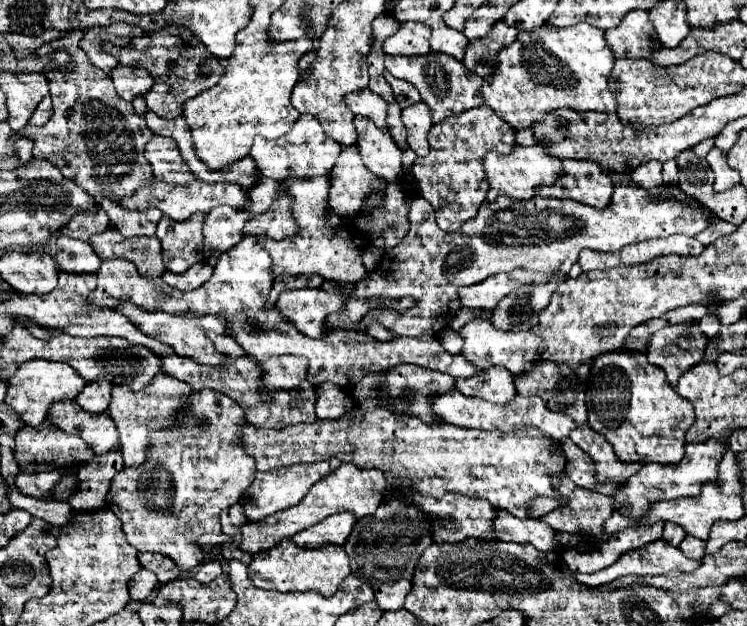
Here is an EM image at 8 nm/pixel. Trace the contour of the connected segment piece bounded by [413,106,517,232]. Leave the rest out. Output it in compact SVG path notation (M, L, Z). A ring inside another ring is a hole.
M481 106L431 126L429 146L429 156L415 160L413 176L417 176L421 196L435 208L439 228L445 232L457 232L465 220L477 214L487 196L483 156L491 150L497 154L511 154L517 146L515 128L505 124L505 120L501 120L489 106Z

